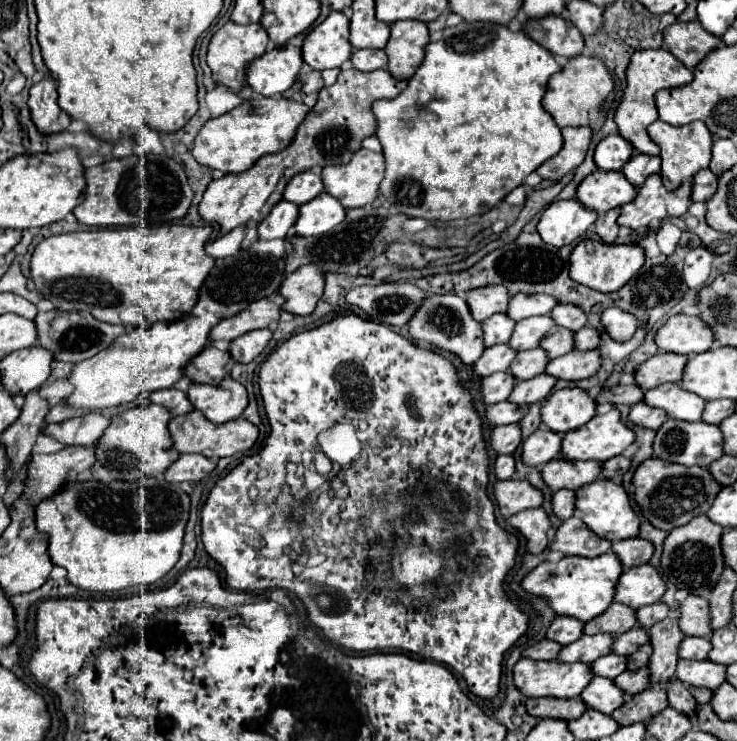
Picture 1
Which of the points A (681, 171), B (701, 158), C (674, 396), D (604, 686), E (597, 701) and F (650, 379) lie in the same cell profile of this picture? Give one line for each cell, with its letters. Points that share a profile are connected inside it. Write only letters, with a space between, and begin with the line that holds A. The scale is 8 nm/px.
A B
C
D E
F

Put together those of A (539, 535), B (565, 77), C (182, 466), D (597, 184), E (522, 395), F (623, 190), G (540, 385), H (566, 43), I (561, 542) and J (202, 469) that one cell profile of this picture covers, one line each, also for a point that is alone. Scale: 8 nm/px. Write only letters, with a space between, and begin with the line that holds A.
A
B
C J
D F
E G
H
I

